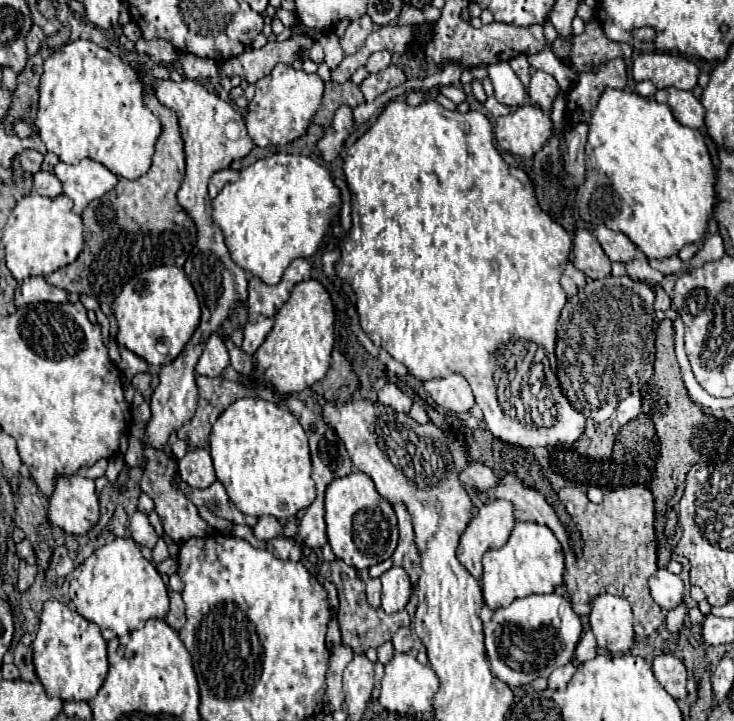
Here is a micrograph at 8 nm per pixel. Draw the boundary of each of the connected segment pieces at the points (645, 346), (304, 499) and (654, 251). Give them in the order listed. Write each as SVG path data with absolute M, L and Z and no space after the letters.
M628 275L604 277L588 281L582 291L568 299L558 321L556 339L556 377L564 397L578 409L586 419L600 427L618 407L618 395L626 389L630 393L630 381L646 385L654 375L654 337L656 337L656 315L654 315L654 287L648 281L634 281Z
M238 399L218 417L210 433L210 455L216 479L244 515L272 515L286 521L316 497L310 479L308 437L300 421L288 409L264 399Z
M604 89L588 125L590 125L590 131L588 131L588 143L586 143L586 179L584 179L582 185L578 185L578 193L576 193L576 205L580 209L580 217L584 221L588 221L590 225L604 223L606 227L610 227L614 231L626 233L632 239L632 243L648 259L662 259L662 257L676 255L684 243L700 241L700 237L704 235L704 231L708 227L708 219L710 219L710 213L712 213L712 207L714 207L714 169L712 169L712 161L710 161L710 155L708 155L708 149L706 149L704 135L696 129L680 125L672 117L672 111L670 111L668 105L658 103L654 99L640 97L638 93L624 91L624 89Z

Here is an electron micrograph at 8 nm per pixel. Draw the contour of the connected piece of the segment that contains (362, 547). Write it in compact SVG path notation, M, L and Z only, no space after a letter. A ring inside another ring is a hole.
M352 471L346 477L334 479L326 489L326 535L338 559L356 569L368 569L392 557L398 543L398 525L392 505L376 491L366 473Z

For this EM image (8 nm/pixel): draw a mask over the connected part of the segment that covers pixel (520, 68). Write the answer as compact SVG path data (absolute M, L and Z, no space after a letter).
M516 55L516 57L510 59L510 65L512 65L514 73L518 75L518 79L520 79L523 85L528 88L531 77L531 68L530 65L528 65L528 61L526 61L526 57L524 57L524 55Z

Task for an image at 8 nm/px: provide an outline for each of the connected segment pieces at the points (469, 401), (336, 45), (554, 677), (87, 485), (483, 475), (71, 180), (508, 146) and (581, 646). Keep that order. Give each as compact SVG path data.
M452 373L444 379L430 379L422 387L440 407L450 413L466 413L474 405L470 385L460 373Z
M332 31L322 37L322 47L324 47L324 53L326 53L326 59L324 59L326 65L330 69L336 69L344 61L344 49L342 49L338 37Z
M566 663L566 665L558 667L558 669L554 669L550 673L550 677L548 677L548 687L550 689L564 689L566 683L572 679L574 671L576 671L576 665L574 663Z
M78 475L58 477L54 493L48 497L48 519L72 535L84 535L98 521L98 497L92 479Z
M470 461L466 465L466 469L462 469L462 473L458 475L460 481L468 487L474 487L478 491L484 491L488 487L492 487L496 483L496 475L492 473L490 467L486 467L484 463L478 461Z
M82 159L78 165L58 163L54 173L62 181L64 195L74 201L74 213L82 213L92 199L102 197L118 183L114 173L92 159Z
M522 105L516 113L498 117L494 123L494 139L500 151L516 157L532 157L552 135L550 117L536 105Z
M586 631L582 637L580 637L580 643L576 647L576 661L578 663L584 663L584 661L590 661L594 659L598 653L598 647L596 647L596 639L590 631Z

